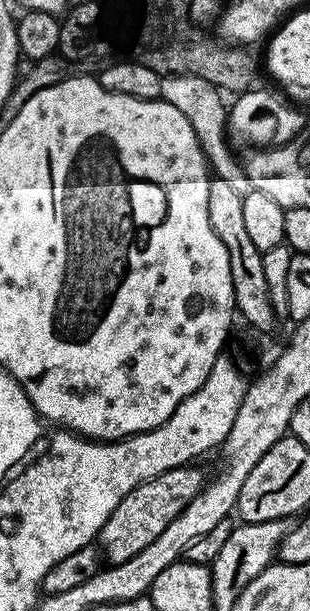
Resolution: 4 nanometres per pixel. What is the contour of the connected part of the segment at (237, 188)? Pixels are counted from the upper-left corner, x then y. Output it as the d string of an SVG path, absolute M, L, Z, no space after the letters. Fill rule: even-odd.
M194 75L165 77L161 84L160 98L169 105L175 106L176 110L184 114L189 120L198 141L201 144L202 152L206 156L207 165L213 175L227 183L231 191L241 198L249 196L254 192L251 179L247 177L245 167L230 154L226 146L226 123L228 120L228 108L223 104L223 95L214 84L207 82L204 78L196 78Z

